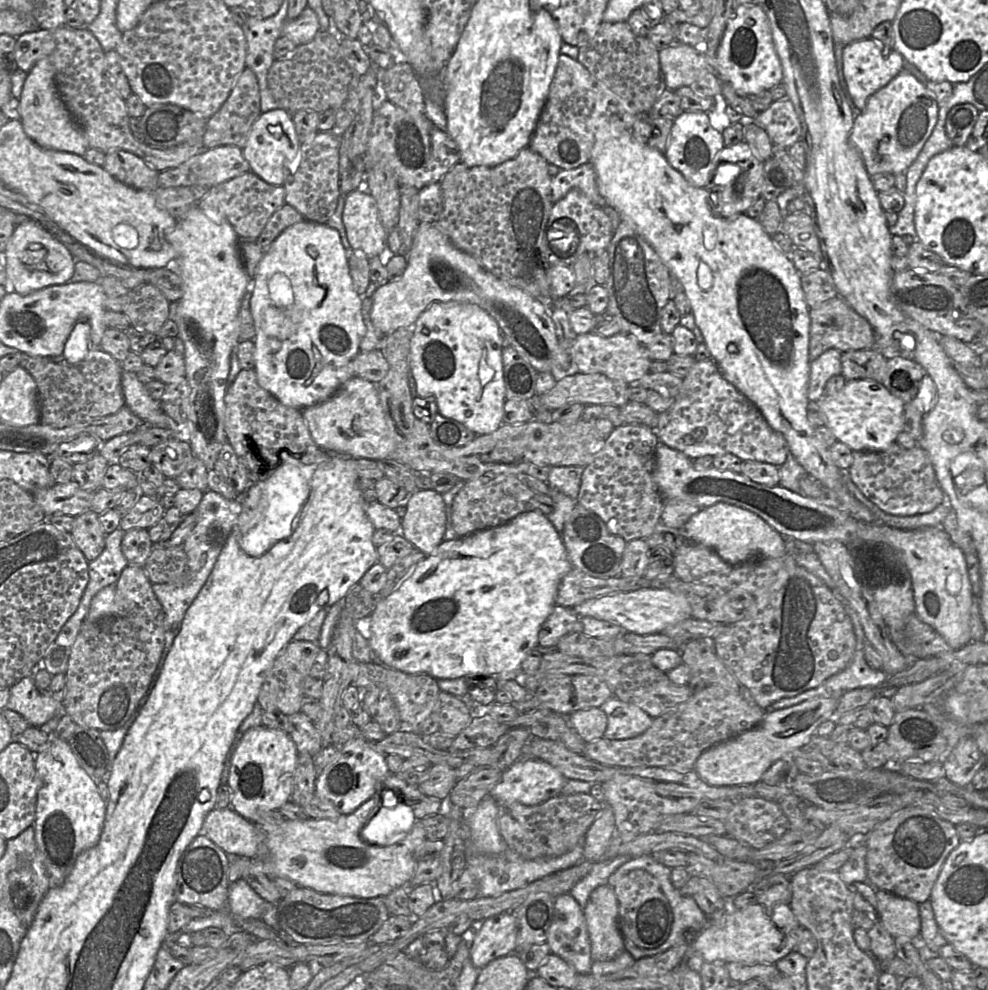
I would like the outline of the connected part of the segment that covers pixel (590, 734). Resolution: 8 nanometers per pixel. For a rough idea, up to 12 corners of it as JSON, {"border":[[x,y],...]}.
{"border":[[592,707],[567,716],[586,742],[601,739],[607,716]]}

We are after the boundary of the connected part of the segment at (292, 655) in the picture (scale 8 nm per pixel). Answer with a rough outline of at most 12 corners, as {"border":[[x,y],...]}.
{"border":[[291,640],[258,695],[264,711],[301,712],[303,681],[321,648]]}

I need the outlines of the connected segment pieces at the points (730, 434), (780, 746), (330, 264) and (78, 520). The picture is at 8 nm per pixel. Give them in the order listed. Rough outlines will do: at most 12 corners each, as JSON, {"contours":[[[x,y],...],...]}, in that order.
{"contours":[[[712,358],[659,413],[660,443],[692,460],[732,453],[780,467],[790,452]],[[838,697],[766,710],[756,727],[702,752],[712,786],[754,785],[800,751]],[[286,228],[252,281],[259,385],[300,410],[366,333],[339,232]],[[89,510],[75,517],[71,532],[91,562],[105,547],[99,515]]]}

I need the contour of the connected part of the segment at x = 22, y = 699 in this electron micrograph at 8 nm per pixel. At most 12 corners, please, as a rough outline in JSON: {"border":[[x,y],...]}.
{"border":[[33,675],[10,687],[7,708],[33,727],[66,714]]}

